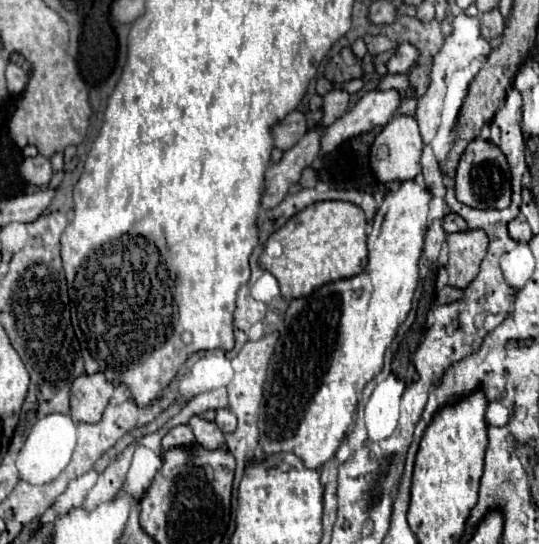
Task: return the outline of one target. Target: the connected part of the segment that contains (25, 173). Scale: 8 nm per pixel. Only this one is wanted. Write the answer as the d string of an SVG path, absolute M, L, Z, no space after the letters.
M36 155L34 159L28 157L20 163L20 177L30 183L30 185L48 185L50 177L52 177L52 167L50 167L50 159Z

